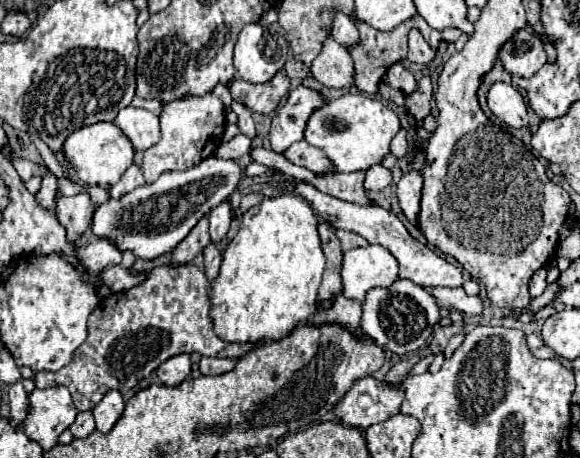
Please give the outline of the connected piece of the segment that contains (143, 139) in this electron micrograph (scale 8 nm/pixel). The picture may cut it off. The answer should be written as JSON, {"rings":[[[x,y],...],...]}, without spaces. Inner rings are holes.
{"rings":[[[125,107],[113,121],[131,141],[135,151],[145,151],[159,141],[159,117],[135,107]]]}

